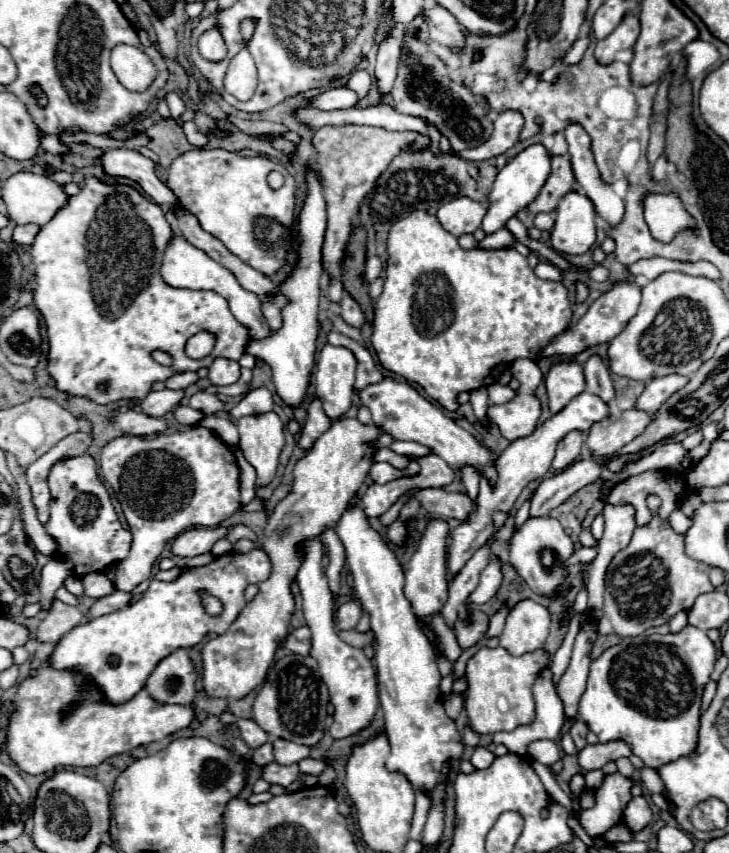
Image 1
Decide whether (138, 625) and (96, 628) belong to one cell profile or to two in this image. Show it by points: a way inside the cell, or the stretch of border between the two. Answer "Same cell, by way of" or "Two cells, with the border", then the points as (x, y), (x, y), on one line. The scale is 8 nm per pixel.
Same cell, by way of (117, 628)

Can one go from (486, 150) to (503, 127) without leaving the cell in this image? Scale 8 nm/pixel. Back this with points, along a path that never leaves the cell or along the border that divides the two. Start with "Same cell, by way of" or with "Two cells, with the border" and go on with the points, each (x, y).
Same cell, by way of (497, 140)

